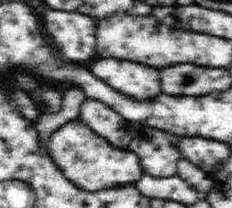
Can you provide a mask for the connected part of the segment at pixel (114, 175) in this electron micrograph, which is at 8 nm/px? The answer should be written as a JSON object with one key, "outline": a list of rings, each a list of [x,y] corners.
{"outline":[[[69,120],[54,131],[47,142],[48,154],[64,175],[83,191],[96,192],[101,189],[134,184],[144,174],[140,159],[131,151],[123,151],[91,131],[81,120]]]}

